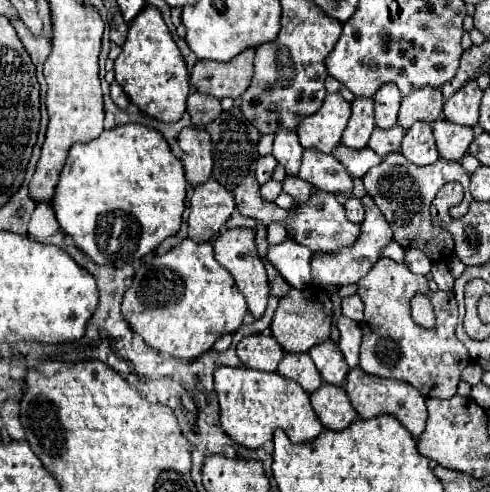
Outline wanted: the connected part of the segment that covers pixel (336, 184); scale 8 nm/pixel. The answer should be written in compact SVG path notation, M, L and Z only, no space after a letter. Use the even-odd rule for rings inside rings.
M304 150L300 178L314 188L336 194L350 193L354 188L348 170L332 154L320 154L316 150Z

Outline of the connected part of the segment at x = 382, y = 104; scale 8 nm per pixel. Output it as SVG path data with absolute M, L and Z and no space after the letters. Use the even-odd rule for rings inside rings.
M384 84L374 94L374 114L376 114L376 126L378 128L386 130L386 128L396 126L400 100L402 100L402 96L400 96L396 84Z

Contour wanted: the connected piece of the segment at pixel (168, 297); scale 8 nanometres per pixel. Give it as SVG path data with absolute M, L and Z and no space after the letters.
M190 238L164 256L154 256L150 264L142 264L122 302L124 320L132 332L140 334L150 348L178 360L194 360L220 336L234 334L246 312L246 300L228 270L216 262L212 244L196 244Z

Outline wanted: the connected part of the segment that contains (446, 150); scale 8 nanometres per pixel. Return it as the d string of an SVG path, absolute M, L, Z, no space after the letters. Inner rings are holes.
M436 120L432 130L436 138L436 150L444 160L460 160L474 140L472 128L456 126L448 120Z

